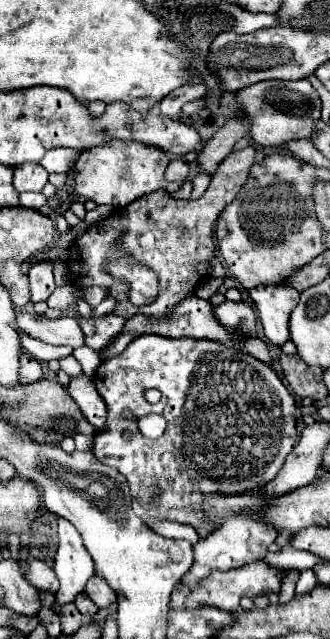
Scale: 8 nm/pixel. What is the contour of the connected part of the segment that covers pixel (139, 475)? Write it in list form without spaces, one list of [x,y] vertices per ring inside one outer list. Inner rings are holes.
[[[155,335],[137,337],[135,341],[131,341],[131,345],[129,345],[123,353],[119,353],[119,355],[115,355],[115,357],[111,357],[111,359],[103,359],[93,379],[95,379],[95,387],[97,387],[99,395],[103,397],[105,405],[107,405],[107,425],[105,425],[103,431],[97,431],[97,433],[95,433],[93,453],[95,453],[95,457],[97,457],[103,465],[115,467],[121,475],[125,475],[125,479],[129,481],[129,487],[131,487],[131,497],[137,499],[139,503],[143,503],[149,511],[155,507],[155,511],[151,511],[151,515],[153,515],[155,519],[159,519],[159,521],[165,521],[165,519],[167,519],[167,511],[169,511],[169,509],[183,509],[183,511],[201,513],[203,517],[209,517],[211,511],[203,507],[205,497],[215,495],[215,493],[219,493],[219,495],[235,495],[235,493],[243,495],[243,493],[251,493],[251,491],[255,491],[255,489],[261,489],[263,485],[267,485],[267,483],[279,473],[285,457],[291,453],[291,449],[297,445],[297,439],[299,439],[299,437],[297,437],[297,429],[295,429],[295,423],[297,423],[297,417],[295,417],[295,415],[297,415],[297,403],[295,403],[293,395],[287,391],[287,387],[281,383],[281,379],[277,377],[277,373],[275,373],[269,365],[263,365],[261,361],[257,361],[257,359],[249,357],[247,353],[235,349],[231,343],[217,343],[217,341],[205,341],[205,339],[167,339],[167,337],[155,337]],[[149,387],[155,387],[155,389],[159,389],[159,391],[163,393],[161,401],[155,403],[155,405],[151,405],[151,403],[145,401],[145,397],[143,397],[143,391],[149,389]],[[123,409],[131,409],[135,417],[133,417],[131,421],[125,421],[125,419],[121,417],[121,411],[123,411]],[[151,413],[163,415],[165,421],[167,421],[165,433],[163,433],[159,439],[155,439],[155,441],[143,437],[141,431],[139,431],[139,427],[137,427],[137,421],[139,421],[141,417],[145,417],[145,415],[151,415]],[[123,431],[131,431],[131,433],[133,433],[133,439],[131,439],[131,441],[125,441],[125,439],[123,439]]]

